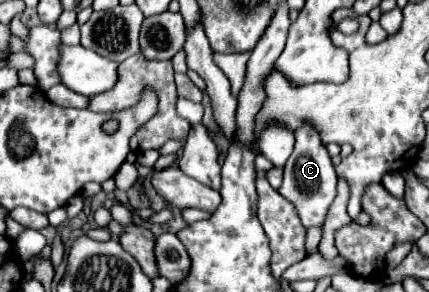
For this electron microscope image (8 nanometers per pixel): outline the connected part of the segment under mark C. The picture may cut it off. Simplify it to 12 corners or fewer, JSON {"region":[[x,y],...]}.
{"region":[[310,124],[296,130],[278,192],[306,230],[324,226],[336,170]]}

